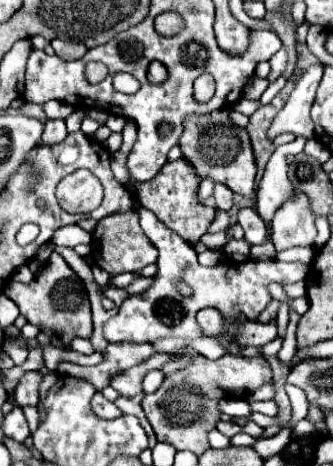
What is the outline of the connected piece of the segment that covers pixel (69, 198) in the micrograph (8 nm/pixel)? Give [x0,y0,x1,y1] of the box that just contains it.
[56,170,102,214]

